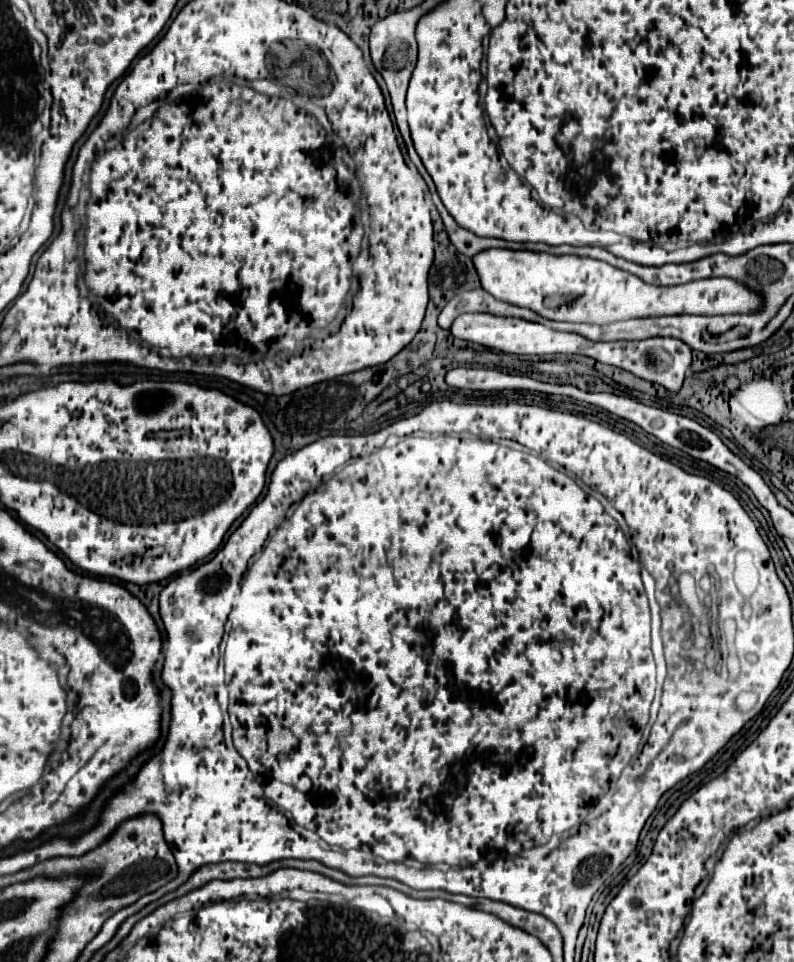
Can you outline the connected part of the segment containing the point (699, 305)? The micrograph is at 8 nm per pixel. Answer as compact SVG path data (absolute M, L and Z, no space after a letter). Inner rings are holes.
M488 249L474 257L482 287L512 305L522 305L552 321L606 325L658 315L752 315L764 307L762 295L730 277L712 277L674 287L646 285L642 279L604 261L574 255L548 255L510 249Z

